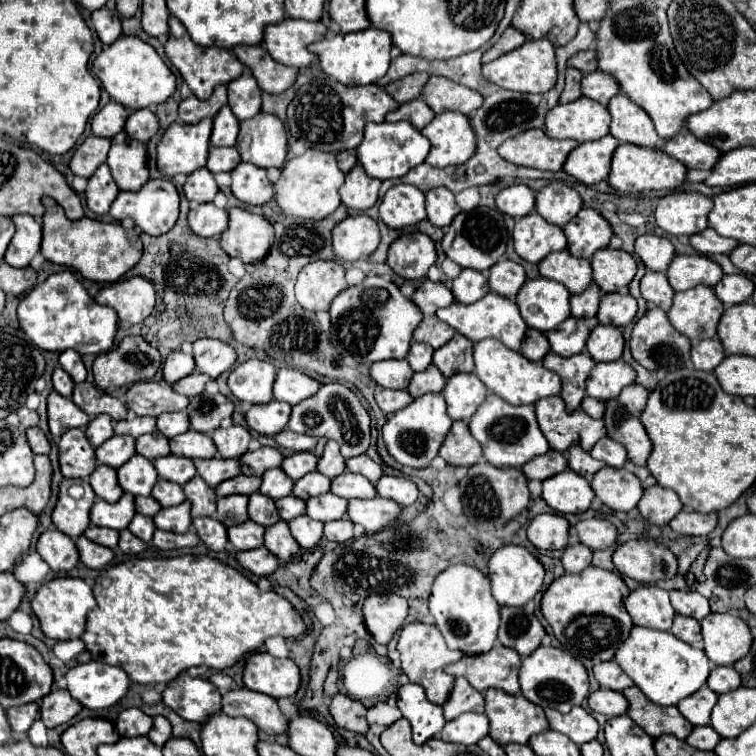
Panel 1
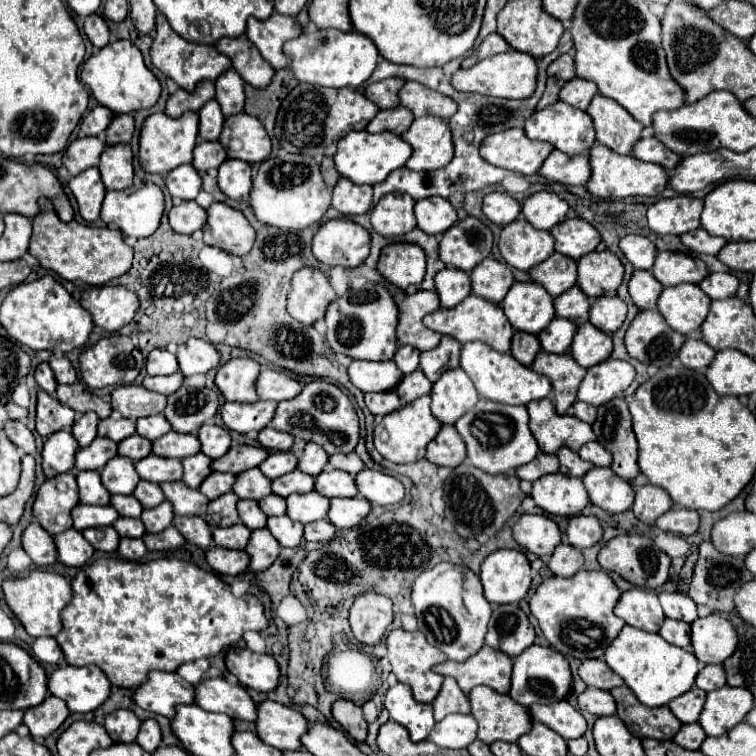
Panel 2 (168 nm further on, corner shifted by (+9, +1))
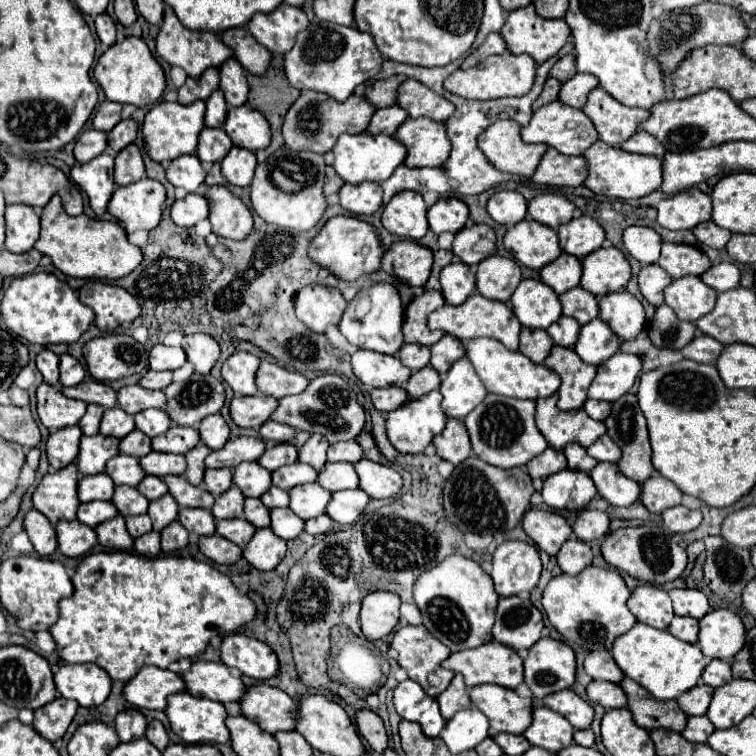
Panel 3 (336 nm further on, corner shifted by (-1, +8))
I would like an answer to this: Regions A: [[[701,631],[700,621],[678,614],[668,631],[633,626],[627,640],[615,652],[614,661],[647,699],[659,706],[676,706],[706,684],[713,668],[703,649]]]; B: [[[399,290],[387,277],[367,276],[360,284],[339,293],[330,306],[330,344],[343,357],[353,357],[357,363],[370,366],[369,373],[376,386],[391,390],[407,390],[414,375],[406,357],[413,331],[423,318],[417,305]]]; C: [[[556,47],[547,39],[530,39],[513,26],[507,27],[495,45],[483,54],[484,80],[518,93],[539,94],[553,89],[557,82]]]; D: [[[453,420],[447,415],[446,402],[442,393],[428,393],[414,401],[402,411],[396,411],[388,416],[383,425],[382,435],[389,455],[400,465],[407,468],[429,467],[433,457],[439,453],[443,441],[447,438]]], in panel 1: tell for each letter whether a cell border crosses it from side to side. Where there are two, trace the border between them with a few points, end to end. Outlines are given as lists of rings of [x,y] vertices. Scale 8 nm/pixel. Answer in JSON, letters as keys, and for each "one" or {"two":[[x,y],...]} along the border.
{"A":{"two":[[670,630],[674,636],[684,642],[702,648]]},"B":{"two":[[405,359],[389,358],[377,360],[369,365]]},"C":{"two":[[528,39],[497,58],[482,64]]},"D":"one"}

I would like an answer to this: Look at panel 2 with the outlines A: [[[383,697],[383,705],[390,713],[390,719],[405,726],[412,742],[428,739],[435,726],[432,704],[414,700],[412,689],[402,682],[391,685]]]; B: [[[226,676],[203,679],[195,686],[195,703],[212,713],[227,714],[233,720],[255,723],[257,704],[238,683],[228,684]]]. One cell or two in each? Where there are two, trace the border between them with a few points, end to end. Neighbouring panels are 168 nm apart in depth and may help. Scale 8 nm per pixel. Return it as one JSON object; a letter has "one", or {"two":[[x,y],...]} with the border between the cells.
{"A":"one","B":"one"}

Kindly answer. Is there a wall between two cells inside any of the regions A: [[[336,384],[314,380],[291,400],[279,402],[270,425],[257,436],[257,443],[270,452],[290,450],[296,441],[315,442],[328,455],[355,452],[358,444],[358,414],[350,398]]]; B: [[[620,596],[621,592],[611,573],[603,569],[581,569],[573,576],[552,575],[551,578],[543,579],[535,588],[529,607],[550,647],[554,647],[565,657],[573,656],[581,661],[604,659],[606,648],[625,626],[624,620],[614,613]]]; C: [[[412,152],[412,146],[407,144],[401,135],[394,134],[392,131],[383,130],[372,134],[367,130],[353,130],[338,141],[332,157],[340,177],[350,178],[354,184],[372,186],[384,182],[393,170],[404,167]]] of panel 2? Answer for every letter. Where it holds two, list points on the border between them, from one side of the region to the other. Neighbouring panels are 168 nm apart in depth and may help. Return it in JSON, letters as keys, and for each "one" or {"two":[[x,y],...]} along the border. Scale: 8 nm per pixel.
{"A":{"two":[[270,424],[275,429],[290,433],[297,440]]},"B":"one","C":"one"}

